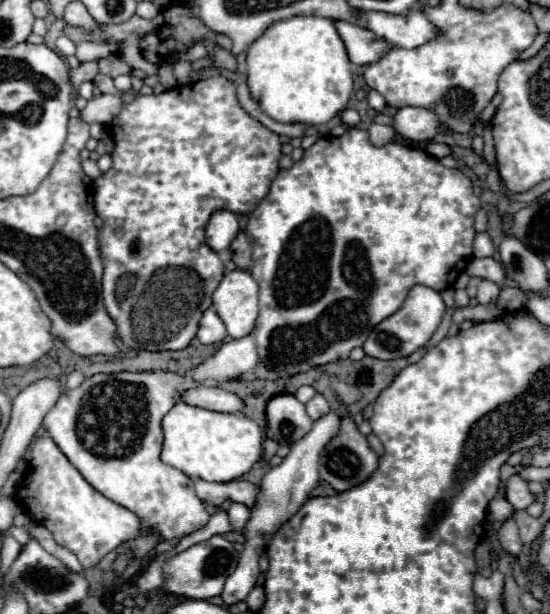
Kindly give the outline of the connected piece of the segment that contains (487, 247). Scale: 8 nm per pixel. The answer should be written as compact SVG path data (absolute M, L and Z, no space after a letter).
M478 233L474 239L474 257L492 257L494 245L488 237L488 233Z

